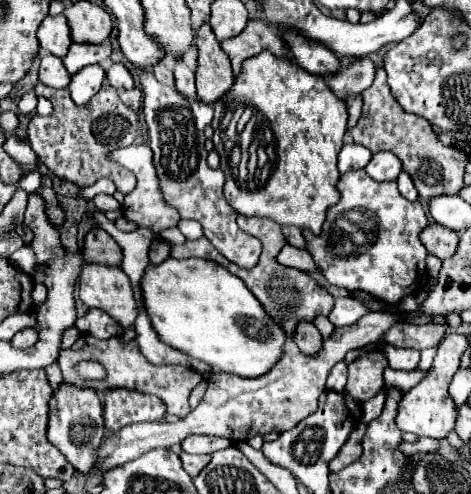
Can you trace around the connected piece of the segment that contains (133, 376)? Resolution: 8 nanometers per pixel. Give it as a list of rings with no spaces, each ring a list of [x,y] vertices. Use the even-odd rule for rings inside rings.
[[[82,334],[72,348],[68,350],[60,350],[60,358],[58,358],[62,376],[66,384],[76,384],[78,388],[92,388],[94,392],[108,392],[112,388],[124,388],[124,390],[136,390],[142,394],[154,394],[158,396],[162,402],[166,402],[166,406],[170,406],[170,414],[184,418],[188,416],[188,412],[192,410],[188,404],[188,396],[194,390],[194,386],[202,380],[202,376],[190,368],[184,366],[152,366],[138,350],[136,342],[128,342],[122,344],[120,338],[108,338],[108,340],[98,340],[90,334]],[[80,360],[96,360],[106,368],[106,378],[100,382],[88,382],[88,380],[80,380],[74,372],[74,364]]]

